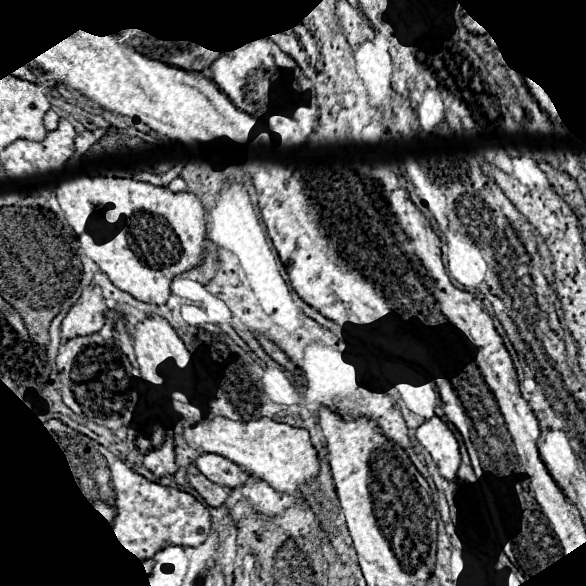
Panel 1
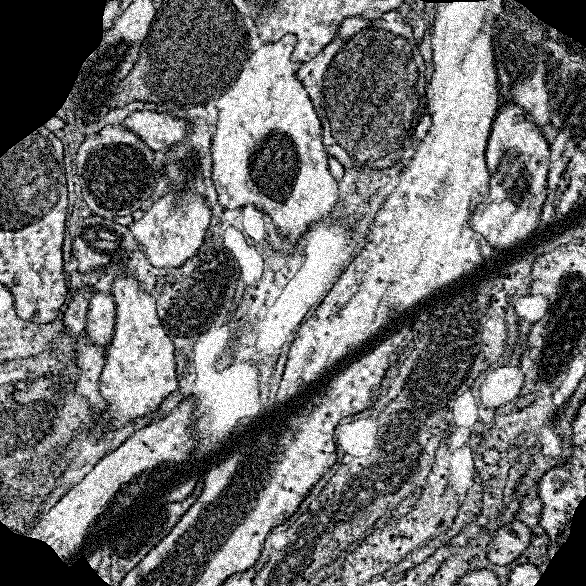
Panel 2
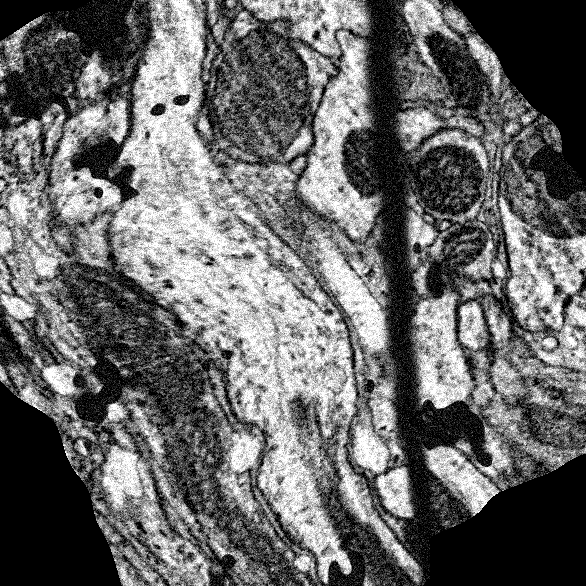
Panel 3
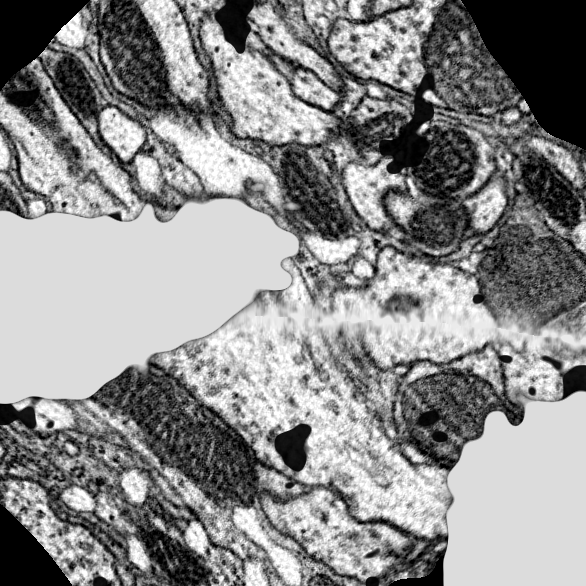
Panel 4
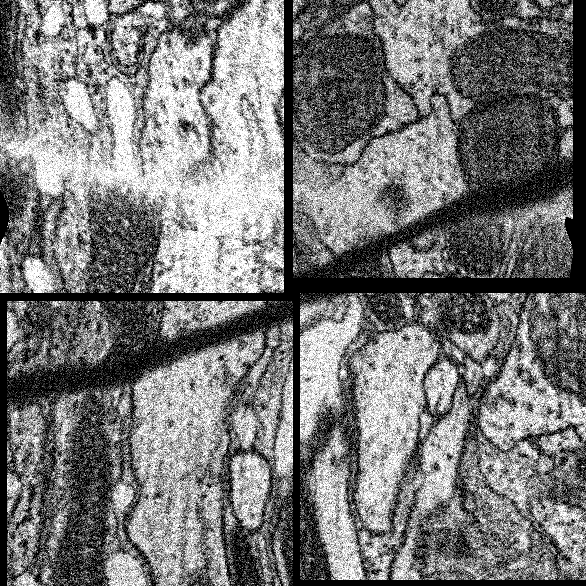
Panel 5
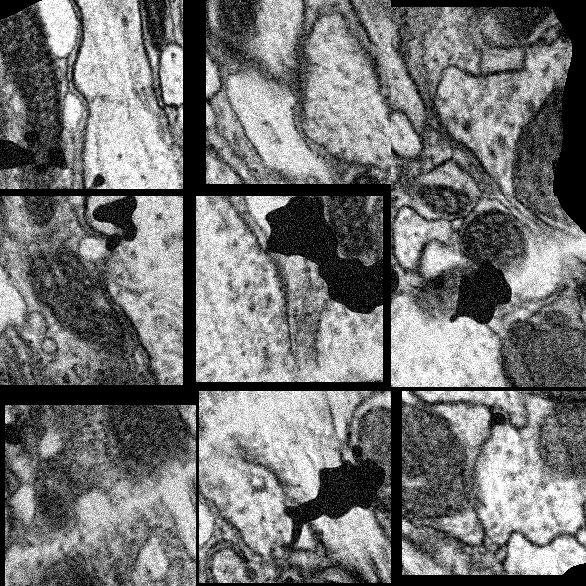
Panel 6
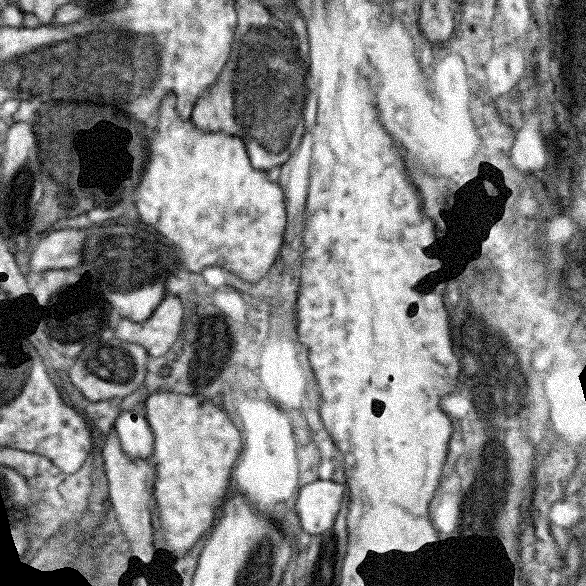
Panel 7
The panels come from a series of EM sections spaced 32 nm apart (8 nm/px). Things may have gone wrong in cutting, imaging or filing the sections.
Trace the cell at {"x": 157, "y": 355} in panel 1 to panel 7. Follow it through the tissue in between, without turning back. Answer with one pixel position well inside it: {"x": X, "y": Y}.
{"x": 159, "y": 334}

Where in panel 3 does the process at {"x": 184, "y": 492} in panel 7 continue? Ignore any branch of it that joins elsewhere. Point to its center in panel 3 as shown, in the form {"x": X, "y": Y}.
{"x": 429, "y": 368}

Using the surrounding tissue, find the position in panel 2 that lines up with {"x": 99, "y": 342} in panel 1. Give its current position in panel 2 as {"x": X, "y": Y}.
{"x": 147, "y": 157}

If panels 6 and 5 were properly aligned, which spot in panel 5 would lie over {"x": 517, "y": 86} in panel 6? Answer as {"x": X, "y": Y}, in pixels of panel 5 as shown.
{"x": 561, "y": 417}

